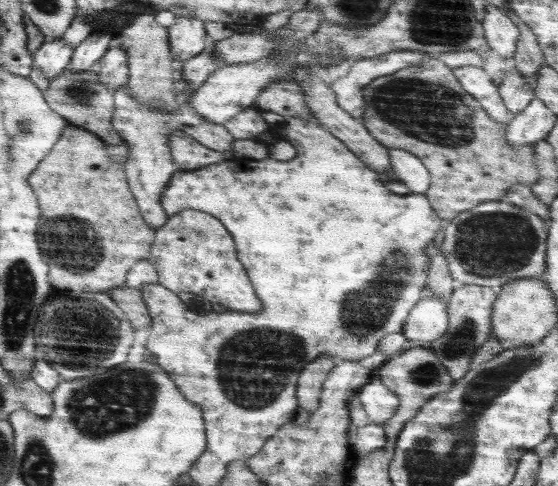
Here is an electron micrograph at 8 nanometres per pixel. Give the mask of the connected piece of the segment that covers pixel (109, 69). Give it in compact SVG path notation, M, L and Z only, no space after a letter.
M119 47L107 50L97 62L96 76L99 82L111 90L119 90L128 84L128 60L125 50Z

